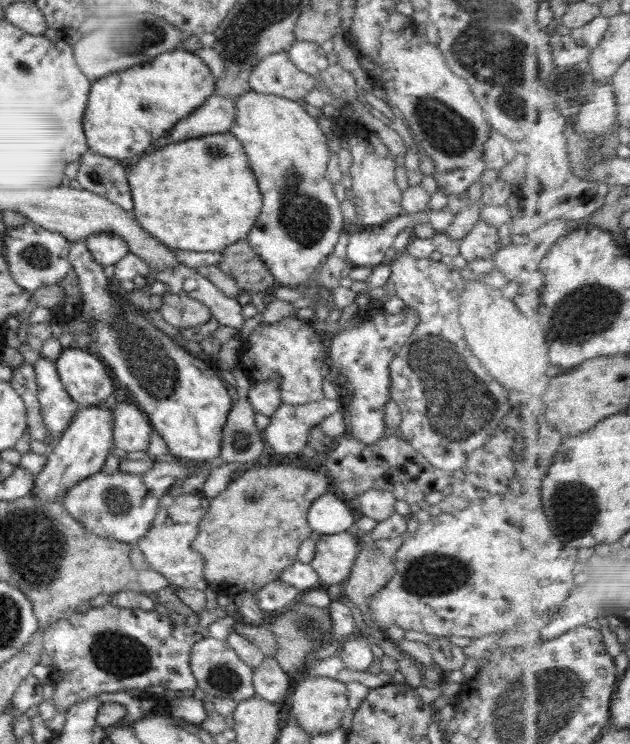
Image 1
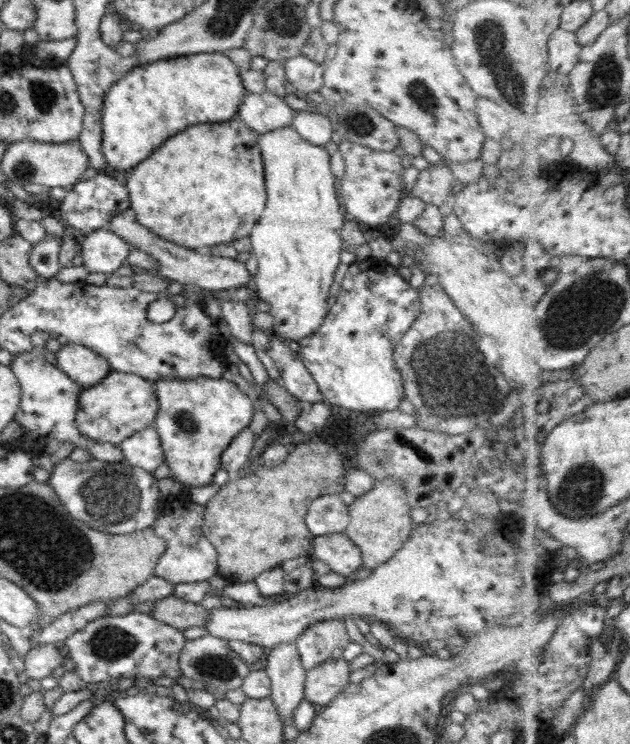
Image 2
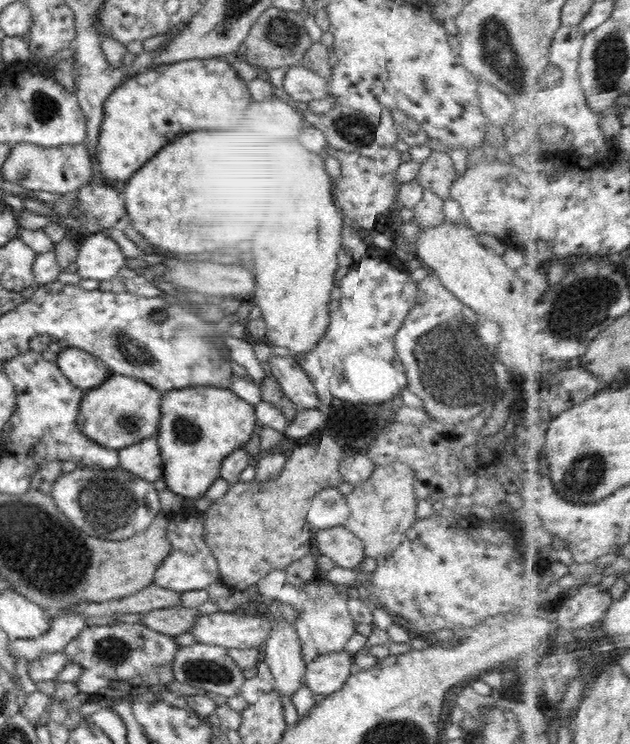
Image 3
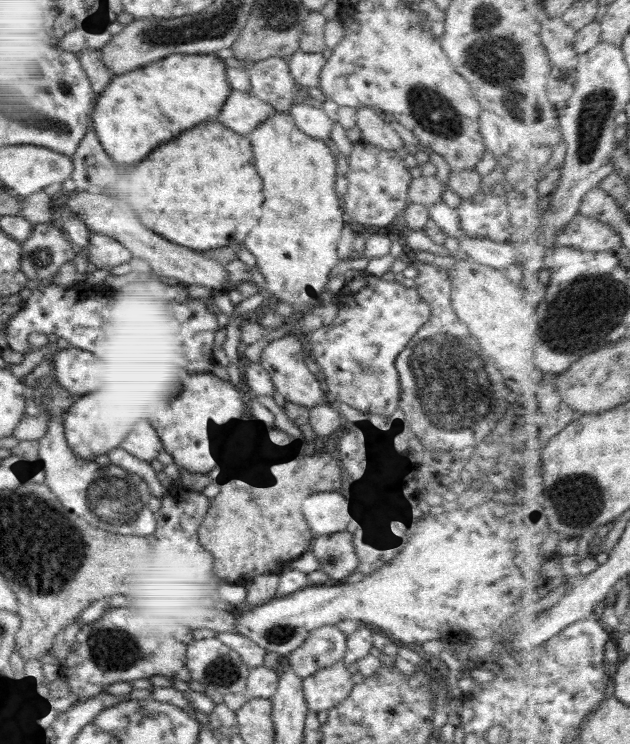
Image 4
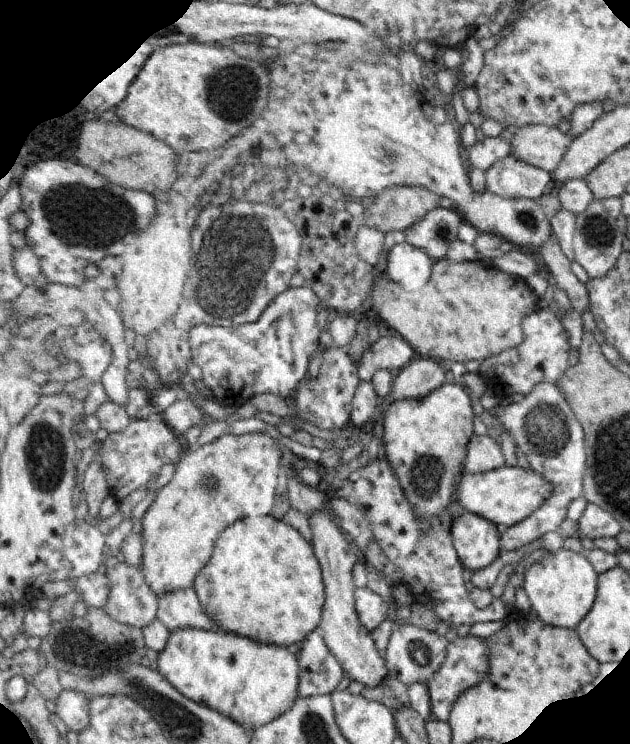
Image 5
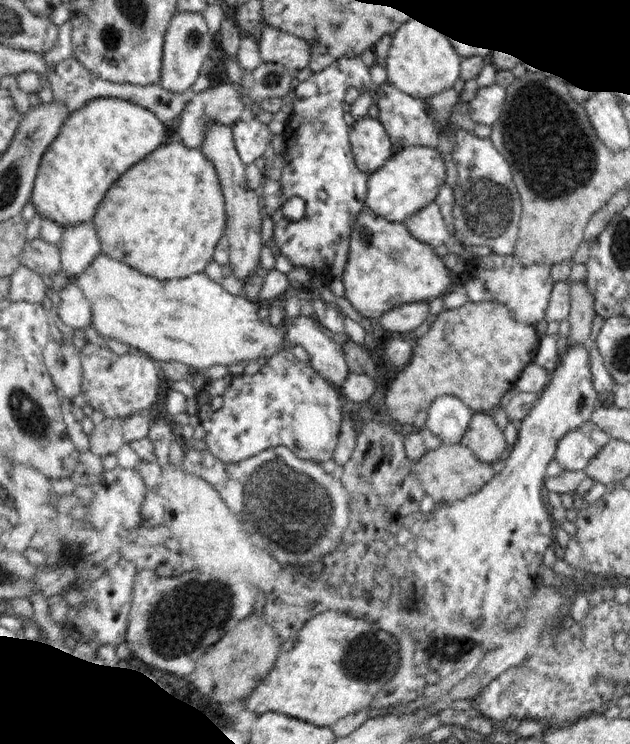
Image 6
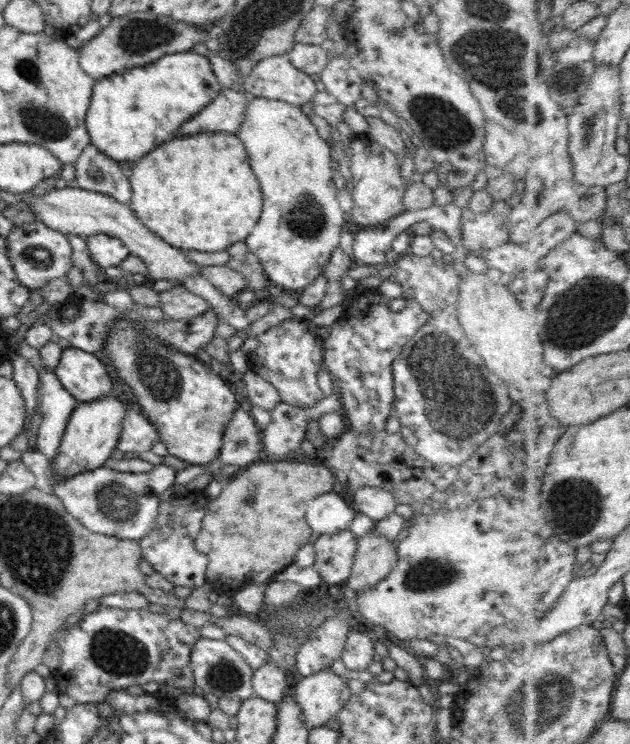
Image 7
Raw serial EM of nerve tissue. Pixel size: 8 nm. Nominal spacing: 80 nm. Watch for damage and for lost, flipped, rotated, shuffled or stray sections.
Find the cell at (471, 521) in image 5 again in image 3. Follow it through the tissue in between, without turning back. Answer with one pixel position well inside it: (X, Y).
(85, 370)

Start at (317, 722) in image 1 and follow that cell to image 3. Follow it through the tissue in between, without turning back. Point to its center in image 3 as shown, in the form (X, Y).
(327, 673)

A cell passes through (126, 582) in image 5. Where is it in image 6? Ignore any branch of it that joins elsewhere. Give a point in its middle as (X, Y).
(40, 257)

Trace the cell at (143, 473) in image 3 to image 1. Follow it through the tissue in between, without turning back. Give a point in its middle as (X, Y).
(132, 430)

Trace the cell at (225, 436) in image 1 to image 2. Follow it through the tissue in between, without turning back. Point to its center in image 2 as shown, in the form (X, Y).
(233, 459)

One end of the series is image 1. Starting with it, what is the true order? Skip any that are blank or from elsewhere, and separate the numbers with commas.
1, 7, 5, 4, 6, 2, 3

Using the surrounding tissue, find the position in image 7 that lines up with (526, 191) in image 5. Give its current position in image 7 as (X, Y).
(303, 650)

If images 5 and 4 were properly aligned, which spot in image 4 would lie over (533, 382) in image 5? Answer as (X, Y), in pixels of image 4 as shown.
(159, 524)

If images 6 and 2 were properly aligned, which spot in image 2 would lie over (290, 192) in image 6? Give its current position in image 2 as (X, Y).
(147, 304)

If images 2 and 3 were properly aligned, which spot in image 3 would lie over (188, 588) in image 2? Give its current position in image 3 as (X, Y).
(187, 595)

